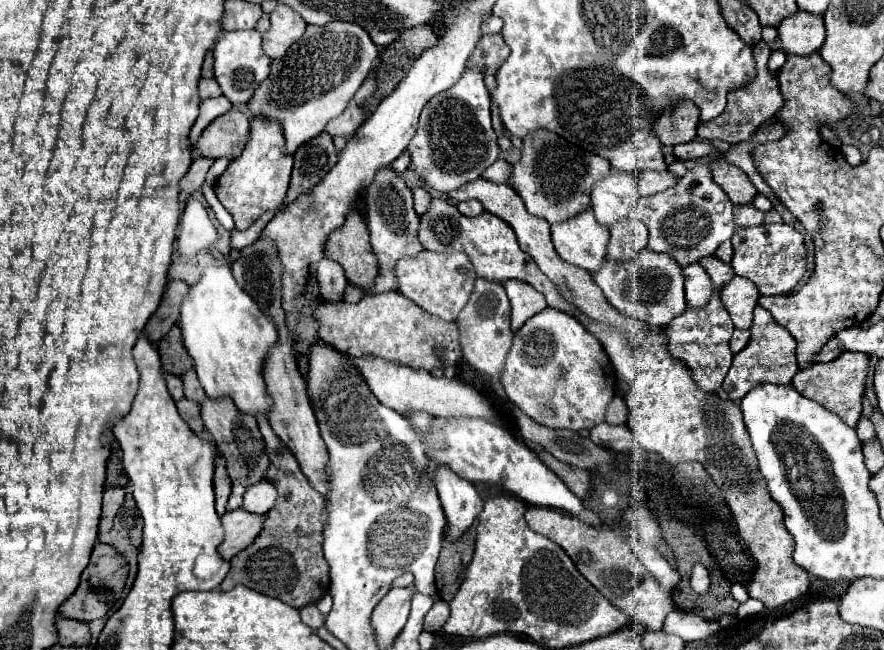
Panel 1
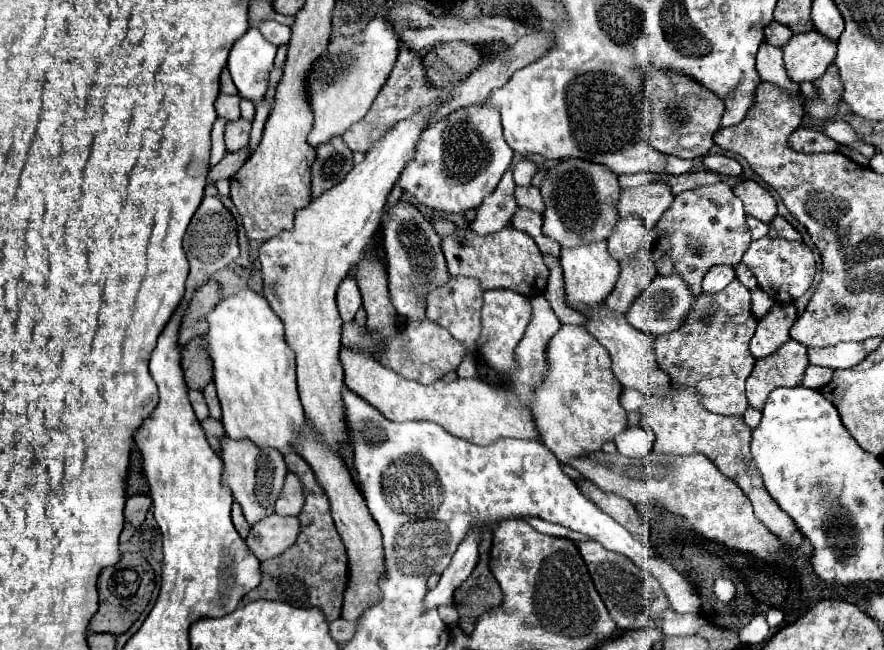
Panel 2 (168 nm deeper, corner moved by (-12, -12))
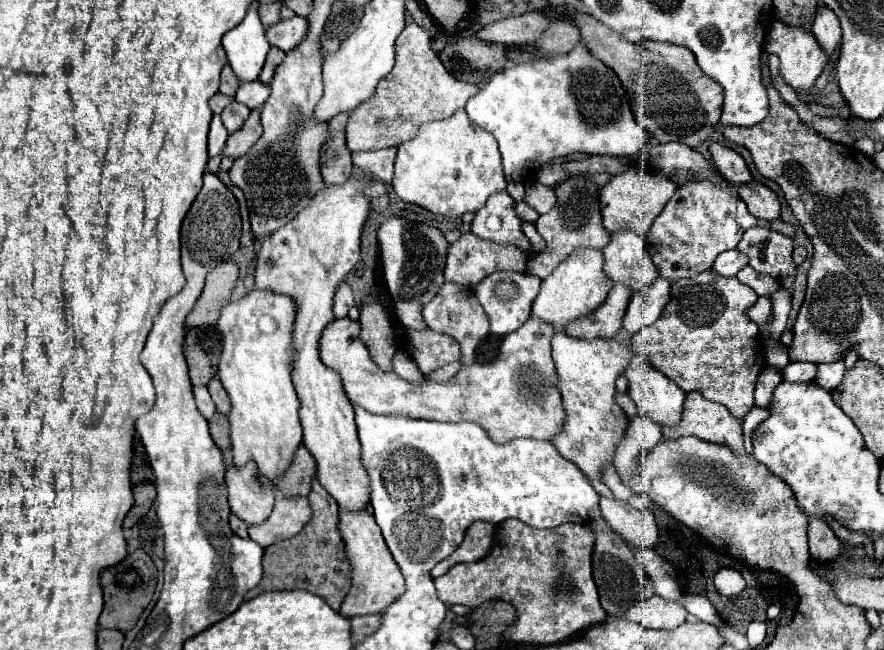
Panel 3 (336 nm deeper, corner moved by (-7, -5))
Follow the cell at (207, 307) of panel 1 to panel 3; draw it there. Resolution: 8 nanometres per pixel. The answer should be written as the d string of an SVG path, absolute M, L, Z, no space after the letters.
M249 291L239 301L223 305L217 329L223 335L217 377L229 401L229 431L235 465L253 459L259 473L275 481L283 473L303 441L299 421L299 399L291 383L291 329L295 323L295 303L271 291Z

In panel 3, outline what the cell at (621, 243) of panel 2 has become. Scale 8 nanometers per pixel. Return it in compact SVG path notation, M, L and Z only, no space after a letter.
M625 229L611 235L611 241L603 247L605 273L611 281L621 281L633 291L649 287L659 275L647 249L645 239L641 239L633 229Z

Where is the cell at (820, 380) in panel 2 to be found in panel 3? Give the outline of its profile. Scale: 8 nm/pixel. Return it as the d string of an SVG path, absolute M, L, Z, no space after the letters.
M795 361L783 369L783 377L787 381L813 381L815 373L817 373L817 365L809 361Z

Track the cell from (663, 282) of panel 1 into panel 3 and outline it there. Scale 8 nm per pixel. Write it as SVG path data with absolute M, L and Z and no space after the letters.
M657 277L651 287L635 293L623 317L623 329L629 333L639 333L643 327L653 325L661 317L667 301L671 299L669 287L671 283L667 279Z

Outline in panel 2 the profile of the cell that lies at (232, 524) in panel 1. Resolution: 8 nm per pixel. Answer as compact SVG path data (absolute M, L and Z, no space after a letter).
M268 516L256 522L246 538L248 548L258 560L268 560L288 550L300 534L298 516Z

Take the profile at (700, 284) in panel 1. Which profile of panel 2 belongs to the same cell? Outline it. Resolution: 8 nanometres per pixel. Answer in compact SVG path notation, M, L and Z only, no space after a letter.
M716 266L716 268L710 268L708 274L704 276L704 282L702 282L702 290L704 292L720 292L724 290L732 280L736 278L736 272L734 272L734 266Z

